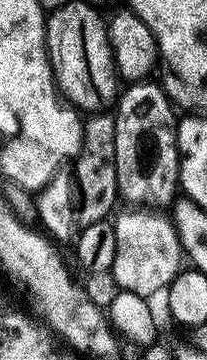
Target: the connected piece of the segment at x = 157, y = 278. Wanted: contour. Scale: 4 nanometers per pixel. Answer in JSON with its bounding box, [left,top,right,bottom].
[112,208,184,296]

